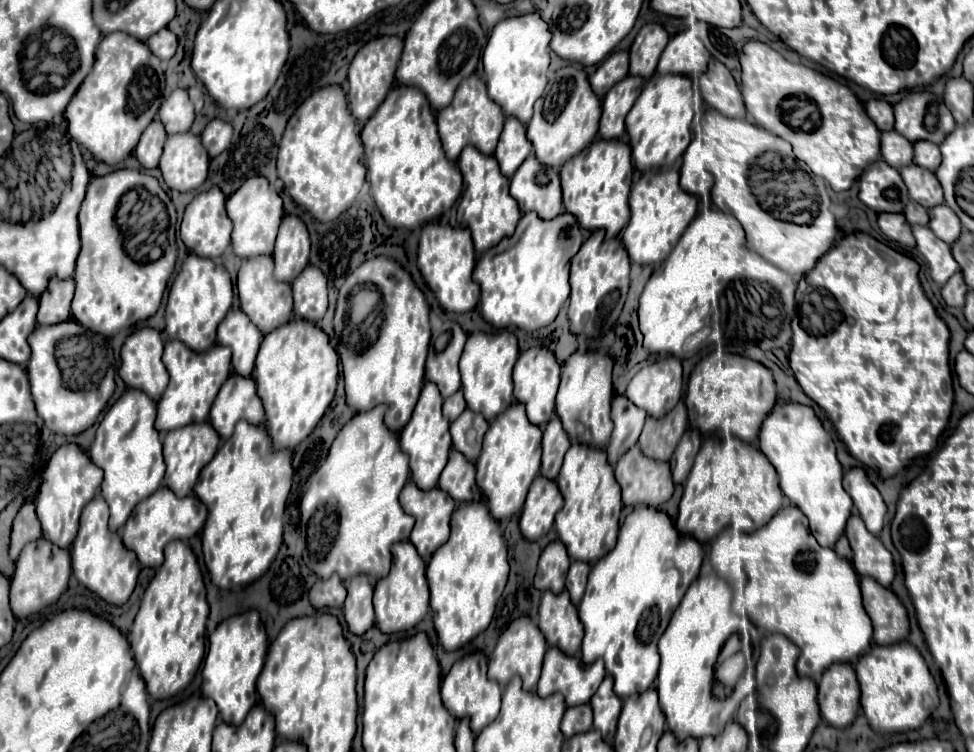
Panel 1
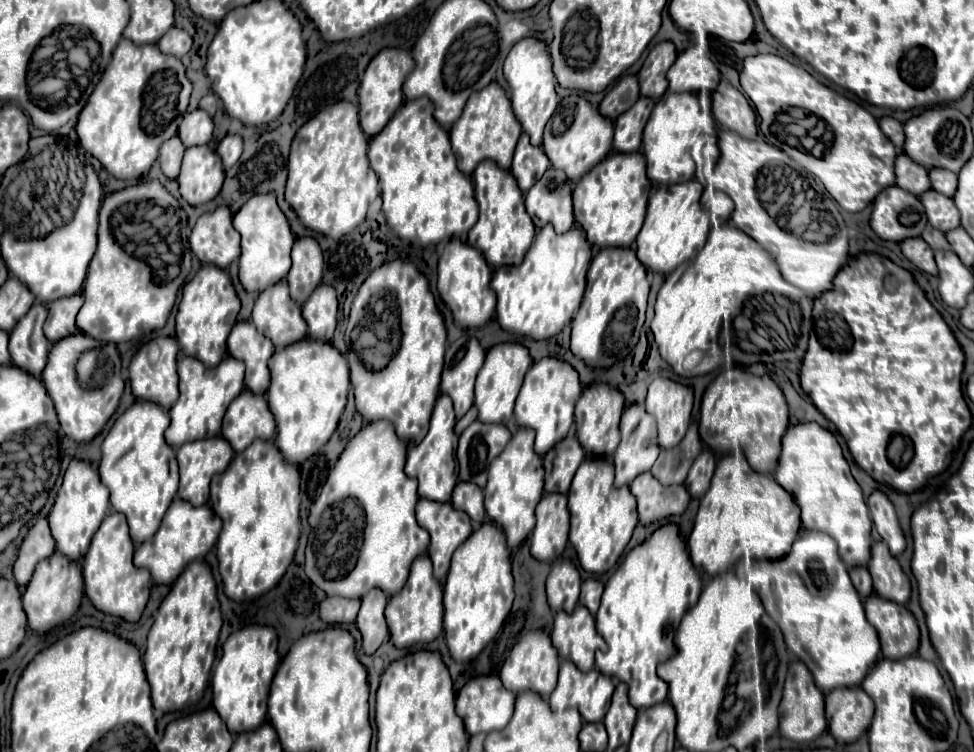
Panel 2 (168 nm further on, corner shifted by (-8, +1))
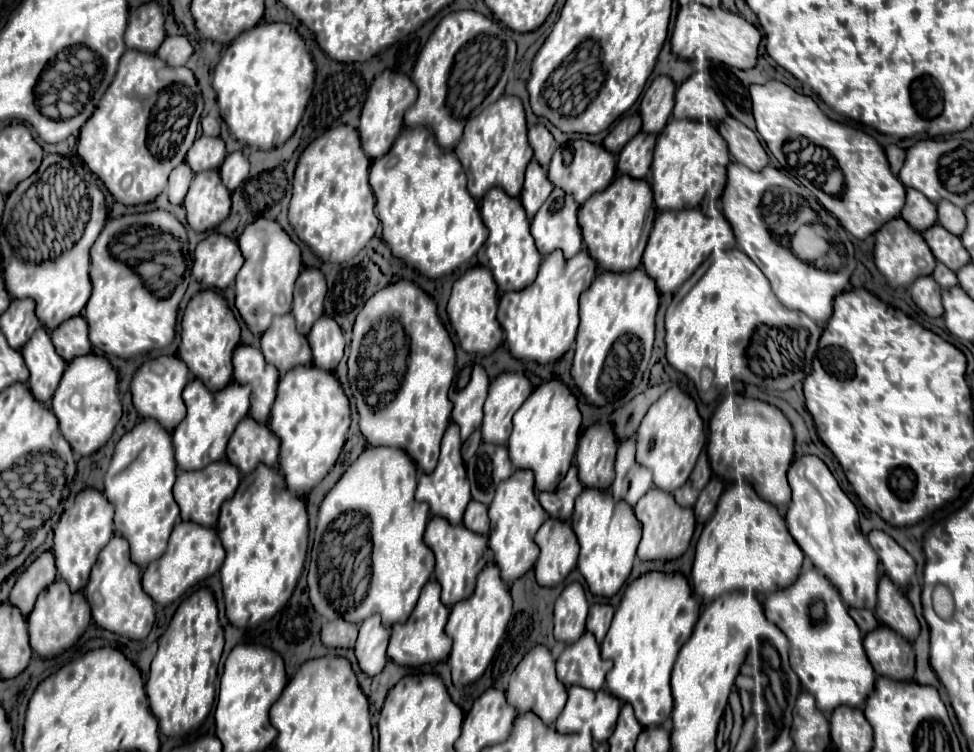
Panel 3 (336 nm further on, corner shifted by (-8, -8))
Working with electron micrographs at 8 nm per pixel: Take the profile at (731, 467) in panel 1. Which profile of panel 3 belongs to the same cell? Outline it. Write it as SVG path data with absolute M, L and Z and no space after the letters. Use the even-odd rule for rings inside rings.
M736 482L736 486L730 484L720 496L720 506L696 544L692 566L694 592L704 604L710 604L720 594L734 590L754 590L756 594L786 590L800 576L802 562L804 554L788 534L778 510L758 498L748 482Z

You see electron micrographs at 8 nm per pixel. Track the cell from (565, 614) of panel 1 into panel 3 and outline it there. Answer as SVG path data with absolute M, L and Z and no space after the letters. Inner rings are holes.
M586 632L584 638L580 638L580 642L566 646L556 662L558 678L566 688L578 684L592 692L604 688L606 674L610 668L612 664L602 660L600 646L590 632Z

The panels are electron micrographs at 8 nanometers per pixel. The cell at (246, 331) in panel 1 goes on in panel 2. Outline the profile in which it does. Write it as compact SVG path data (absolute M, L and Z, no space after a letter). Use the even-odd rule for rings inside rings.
M238 321L228 337L228 351L246 365L246 387L264 393L270 385L268 357L274 353L272 341L262 335L252 321Z

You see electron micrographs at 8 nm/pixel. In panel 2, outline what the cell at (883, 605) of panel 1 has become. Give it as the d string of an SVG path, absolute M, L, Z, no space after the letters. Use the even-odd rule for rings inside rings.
M872 593L866 597L864 607L868 621L878 631L884 657L896 659L916 653L920 631L916 617L904 605Z

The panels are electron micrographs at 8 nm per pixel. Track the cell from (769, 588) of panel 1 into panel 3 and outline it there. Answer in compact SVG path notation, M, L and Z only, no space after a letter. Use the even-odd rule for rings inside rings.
M816 568L804 570L788 590L780 590L776 594L766 596L764 612L766 612L766 618L772 624L776 624L788 638L792 670L798 674L802 688L816 698L820 712L830 714L838 706L850 706L850 708L864 706L868 694L874 690L876 674L874 674L868 658L864 658L862 634L860 634L856 622L850 618L850 614L848 614L844 602L840 602L840 596L836 594L836 590L832 590L832 584Z

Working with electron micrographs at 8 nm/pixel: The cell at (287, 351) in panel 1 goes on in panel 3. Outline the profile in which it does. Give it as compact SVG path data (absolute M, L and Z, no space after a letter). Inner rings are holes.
M296 366L296 370L284 374L278 384L278 396L272 406L268 428L280 438L280 472L286 478L288 490L298 498L306 496L336 464L350 428L350 404L336 376L324 374L324 370L316 370L316 366Z

